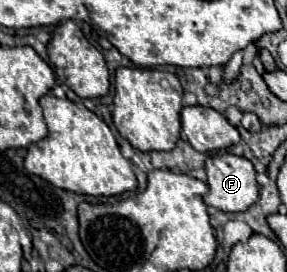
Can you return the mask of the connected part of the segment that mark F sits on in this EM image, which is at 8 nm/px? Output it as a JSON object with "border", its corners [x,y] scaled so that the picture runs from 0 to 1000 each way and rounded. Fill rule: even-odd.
{"border":[[[794,559],[728,566],[718,581],[718,640],[725,640],[725,713],[711,721],[711,743],[725,757],[746,757],[774,779],[843,779],[864,757],[878,757],[899,735],[899,669],[892,669],[892,625],[871,588],[850,574],[822,574]]]}

